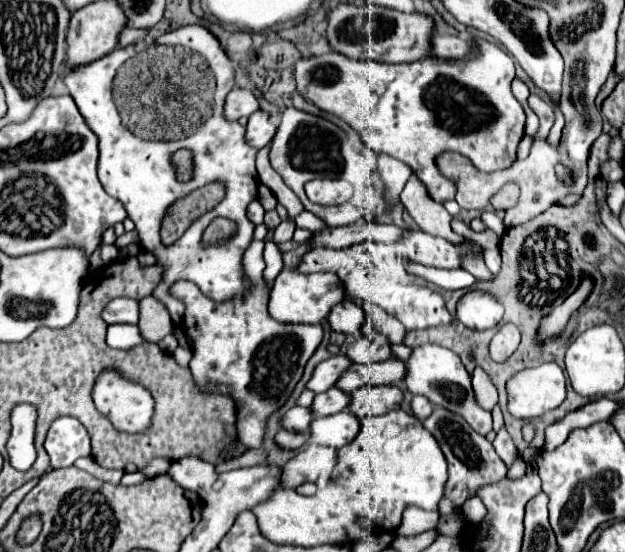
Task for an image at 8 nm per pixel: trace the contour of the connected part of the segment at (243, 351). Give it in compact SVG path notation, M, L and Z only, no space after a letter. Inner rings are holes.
M253 240L245 252L245 272L253 278L249 298L241 302L217 304L201 294L191 282L177 282L173 294L185 304L183 332L191 340L193 360L189 370L201 394L229 396L239 412L239 440L247 448L261 448L267 420L277 412L295 390L307 360L323 340L321 324L283 324L267 310L271 286L263 278L263 242Z

